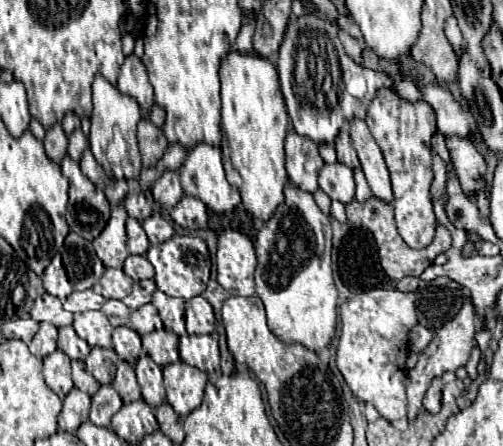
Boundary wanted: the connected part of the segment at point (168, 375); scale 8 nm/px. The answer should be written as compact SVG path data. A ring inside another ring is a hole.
M175 362L163 368L163 384L167 390L167 402L181 418L185 418L201 404L207 374L185 362Z

